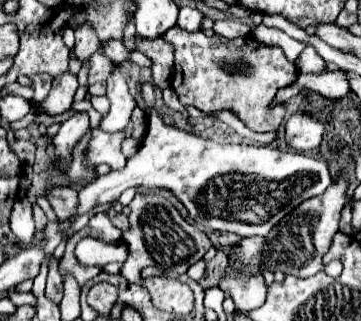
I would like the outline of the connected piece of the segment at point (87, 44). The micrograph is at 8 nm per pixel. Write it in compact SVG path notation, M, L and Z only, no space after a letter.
M82 23L82 25L76 25L74 29L76 33L76 45L74 45L74 55L84 61L88 59L94 51L100 49L100 41L98 41L98 35L94 33L94 27L90 23Z

